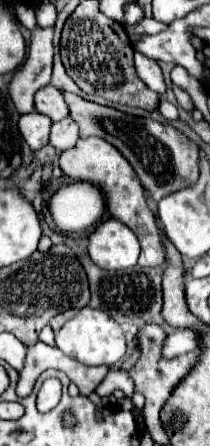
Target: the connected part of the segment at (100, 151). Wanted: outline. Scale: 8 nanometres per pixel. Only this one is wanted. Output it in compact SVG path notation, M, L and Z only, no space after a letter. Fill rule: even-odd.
M99 137L79 139L75 147L61 153L59 165L67 177L71 177L75 181L81 181L81 179L89 181L93 185L99 185L105 191L109 213L115 219L119 219L121 223L125 223L137 235L137 239L141 243L141 255L139 255L141 267L159 267L165 263L165 249L161 243L161 229L159 229L157 217L147 205L145 191L143 191L133 167L127 163L127 159L123 159L123 155L119 151L115 151L115 147L111 147L111 143L107 143Z

